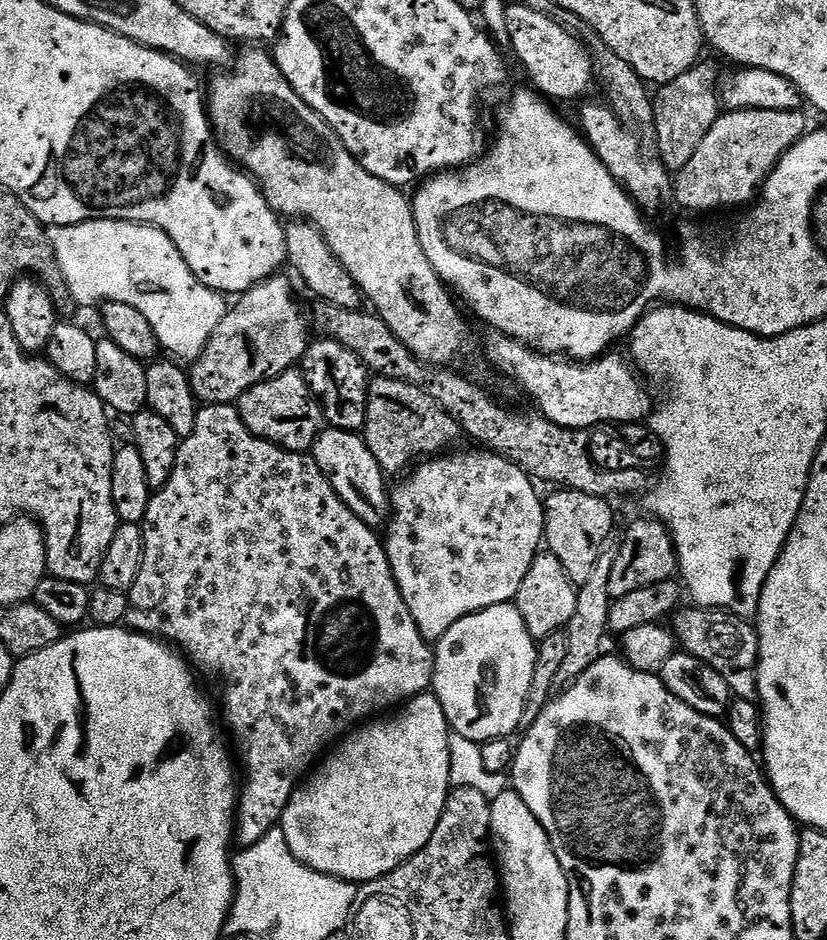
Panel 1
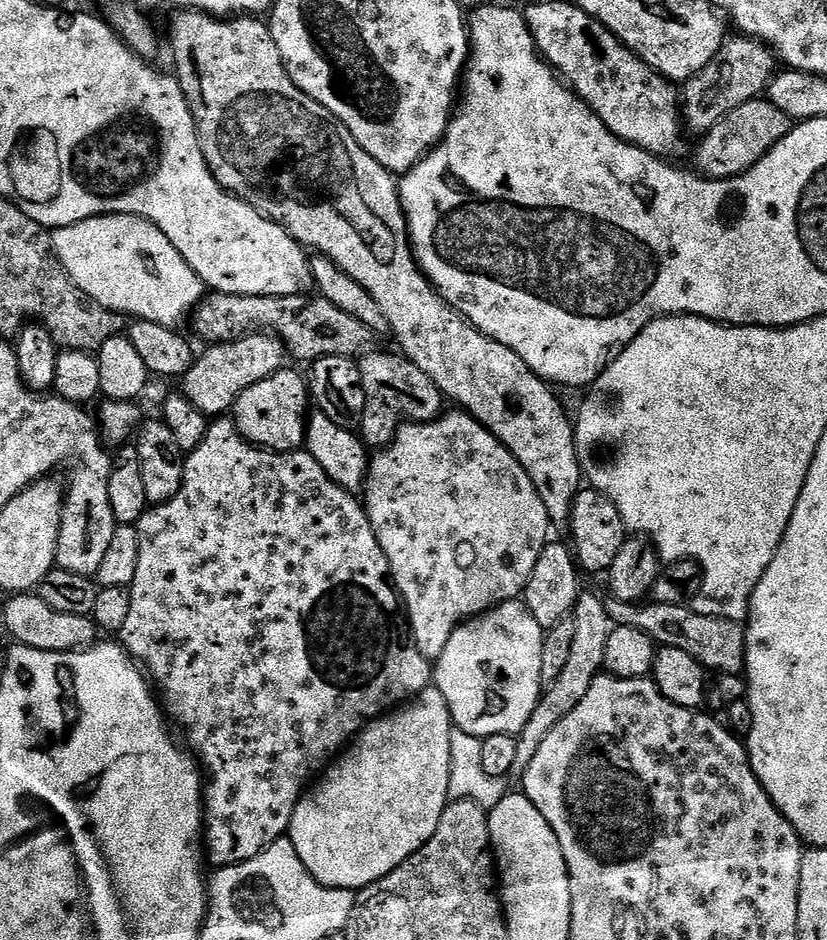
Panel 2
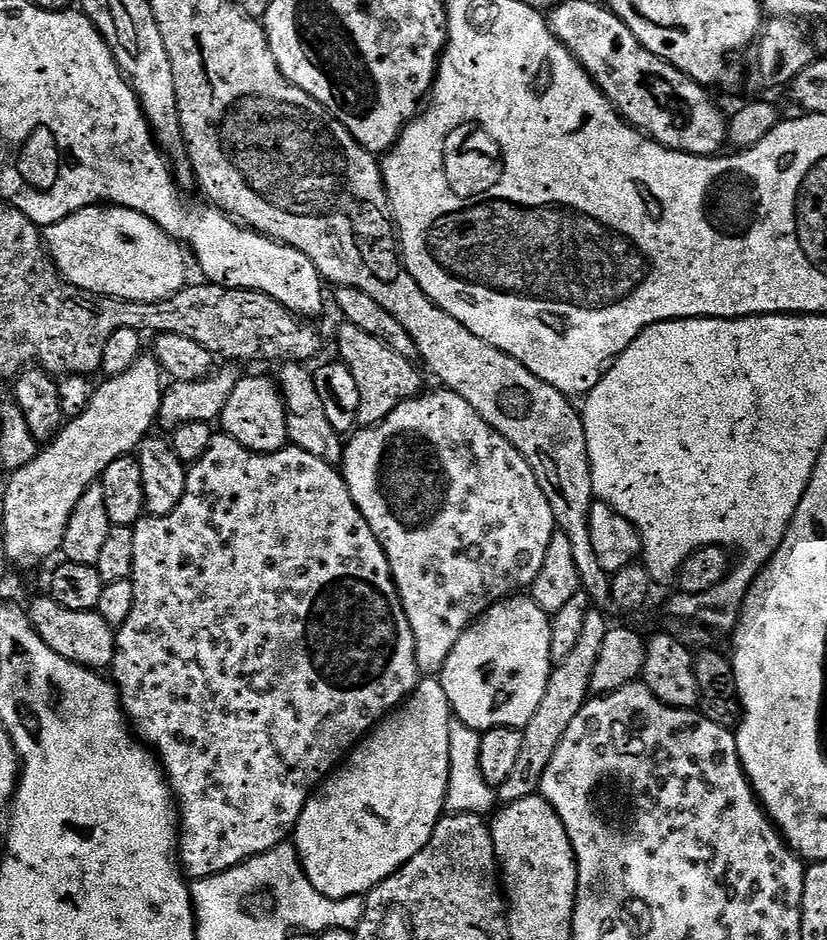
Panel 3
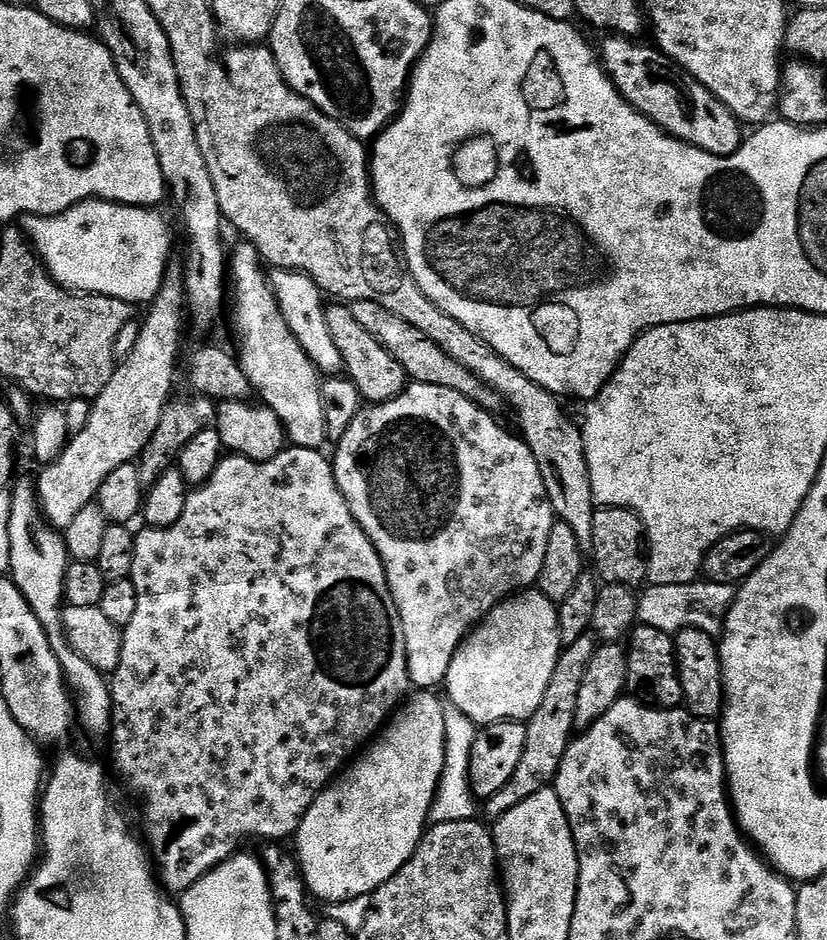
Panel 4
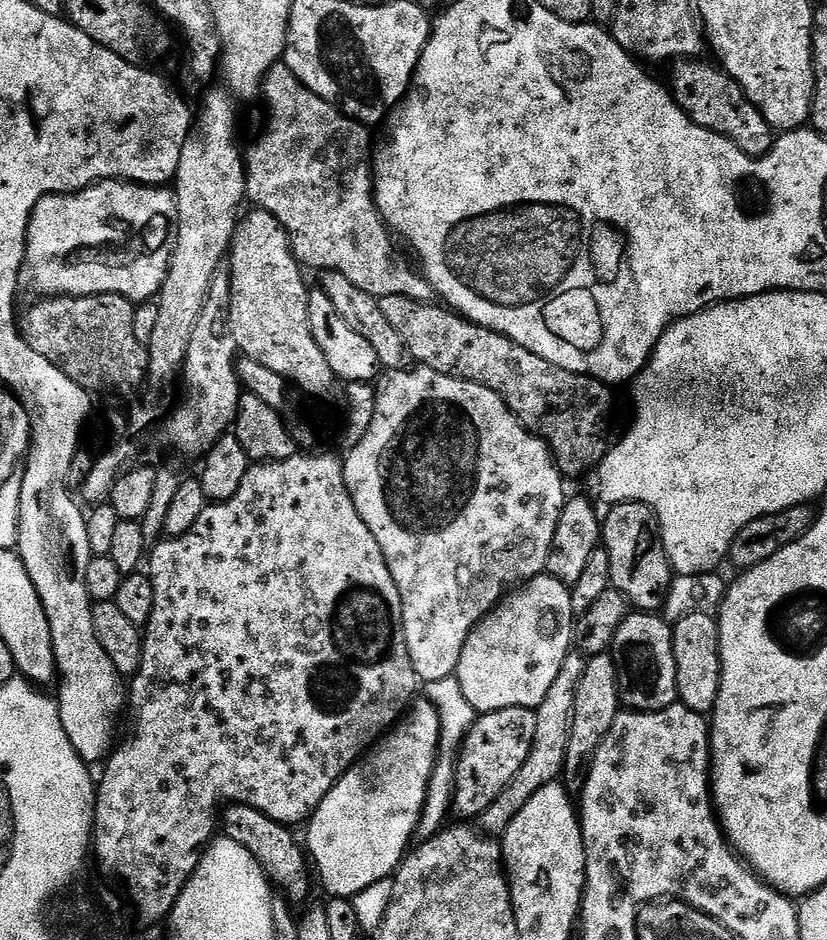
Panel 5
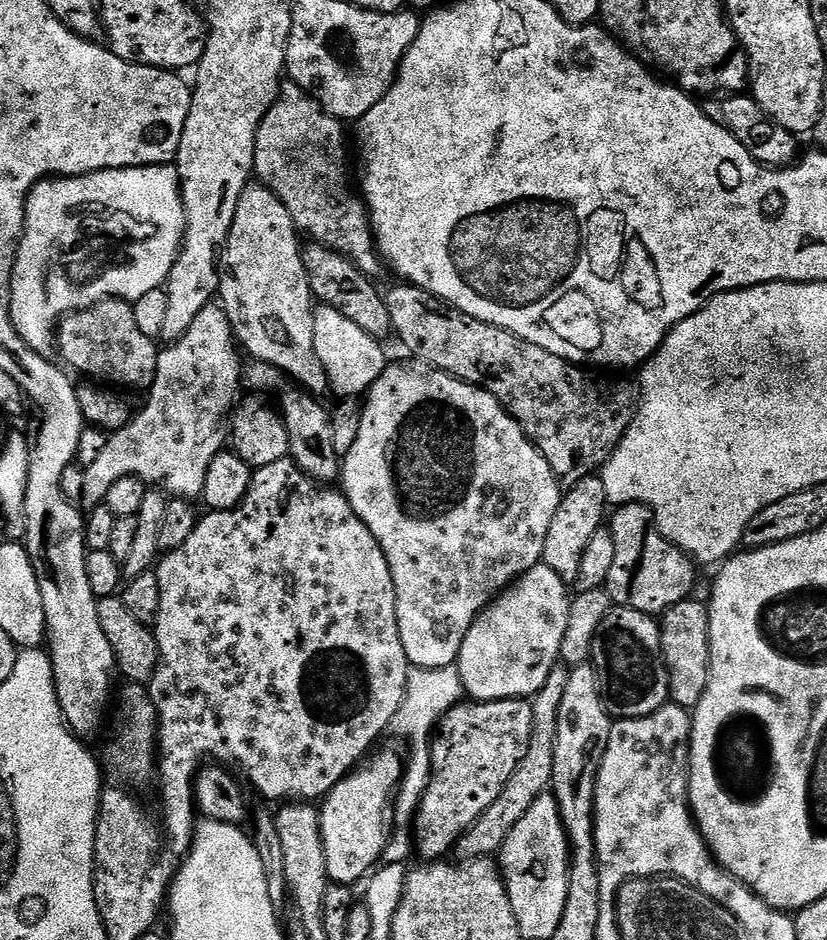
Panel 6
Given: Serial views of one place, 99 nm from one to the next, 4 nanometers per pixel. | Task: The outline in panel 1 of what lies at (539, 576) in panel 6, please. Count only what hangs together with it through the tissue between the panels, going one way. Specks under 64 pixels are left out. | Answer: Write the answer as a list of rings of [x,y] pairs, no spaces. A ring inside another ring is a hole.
[[[515,603],[490,606],[454,622],[450,638],[445,638],[434,648],[434,671],[431,687],[448,719],[448,727],[455,735],[477,742],[503,740],[520,728],[526,694],[530,694],[530,681],[534,679],[537,640],[526,630],[522,614]]]

